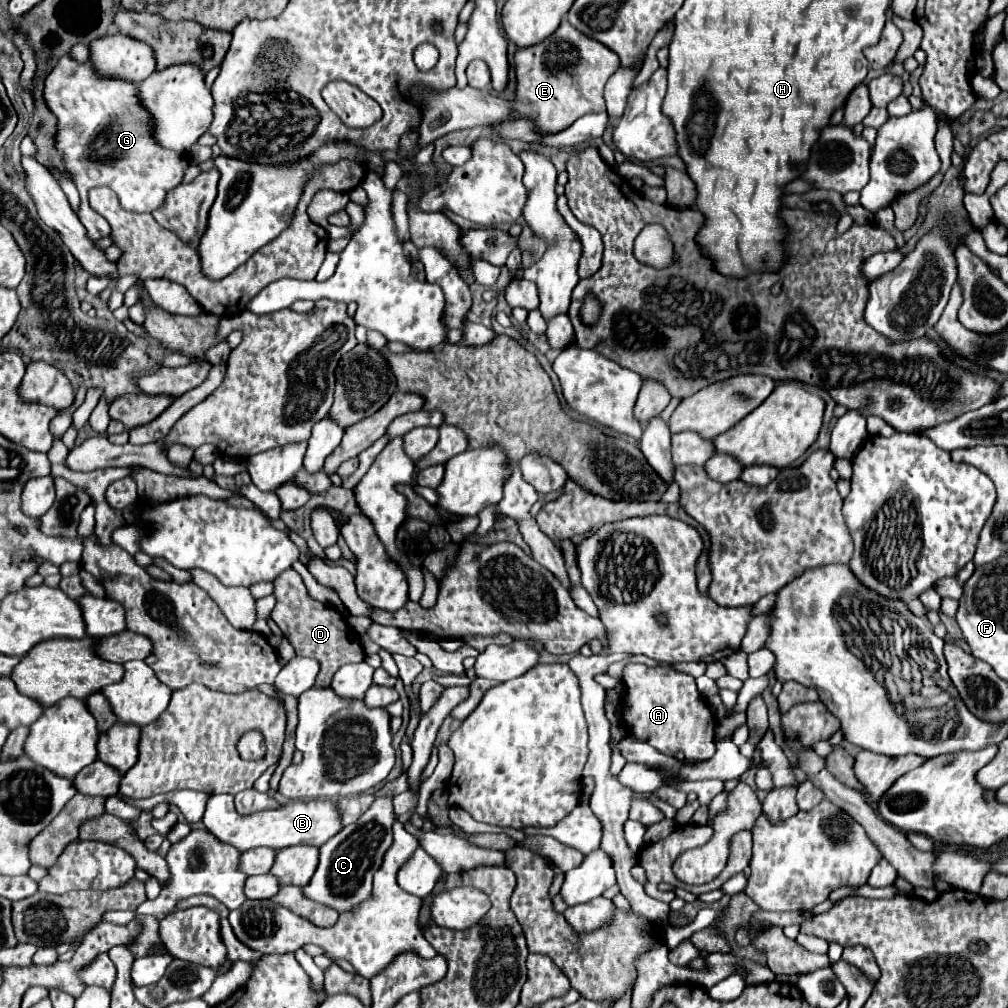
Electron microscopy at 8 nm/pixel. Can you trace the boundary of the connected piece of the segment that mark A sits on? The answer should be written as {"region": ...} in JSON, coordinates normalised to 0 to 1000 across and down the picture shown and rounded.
{"region":[[[623,658],[619,662],[617,676],[623,682],[617,711],[633,735],[647,739],[659,749],[671,749],[677,745],[681,753],[696,755],[708,749],[710,713],[692,688],[688,672],[673,668],[665,662],[641,662],[637,658]]]}

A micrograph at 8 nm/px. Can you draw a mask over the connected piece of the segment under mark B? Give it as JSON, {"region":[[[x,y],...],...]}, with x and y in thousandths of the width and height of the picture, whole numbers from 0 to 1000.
{"region":[[[210,789],[204,799],[204,807],[200,816],[208,826],[212,826],[220,836],[234,840],[238,846],[252,840],[270,840],[282,842],[288,838],[321,838],[327,830],[331,830],[337,818],[337,805],[331,795],[288,795],[278,799],[276,803],[264,803],[250,809],[238,809],[232,803],[230,789]]]}

